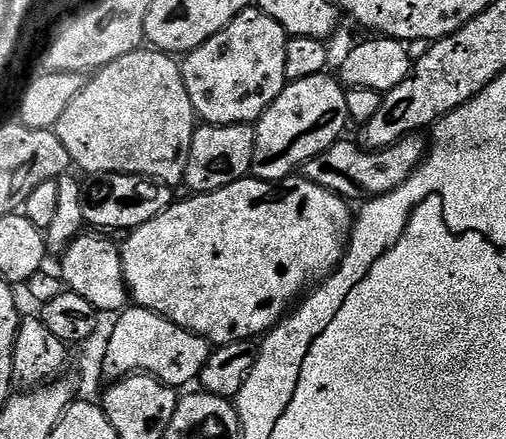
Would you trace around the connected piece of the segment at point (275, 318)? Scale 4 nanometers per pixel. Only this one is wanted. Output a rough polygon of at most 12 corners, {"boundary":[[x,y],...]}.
{"boundary":[[248,176],[126,235],[136,307],[212,347],[339,269],[344,195]]}

